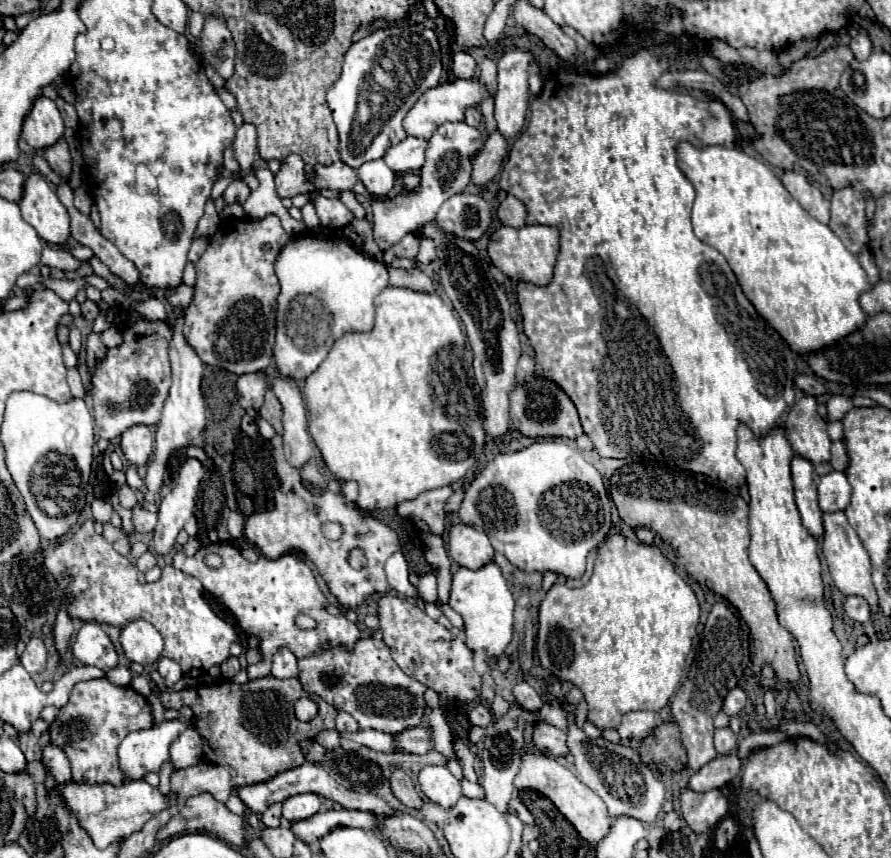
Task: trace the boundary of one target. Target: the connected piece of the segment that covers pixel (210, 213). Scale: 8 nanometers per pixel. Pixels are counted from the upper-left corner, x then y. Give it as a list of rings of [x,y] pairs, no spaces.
[[[208,200],[206,204],[206,212],[204,216],[200,218],[198,222],[198,228],[194,232],[194,238],[200,238],[200,236],[212,236],[212,232],[218,230],[218,224],[220,224],[220,218],[218,218],[218,212],[216,212],[216,206],[212,200]]]

